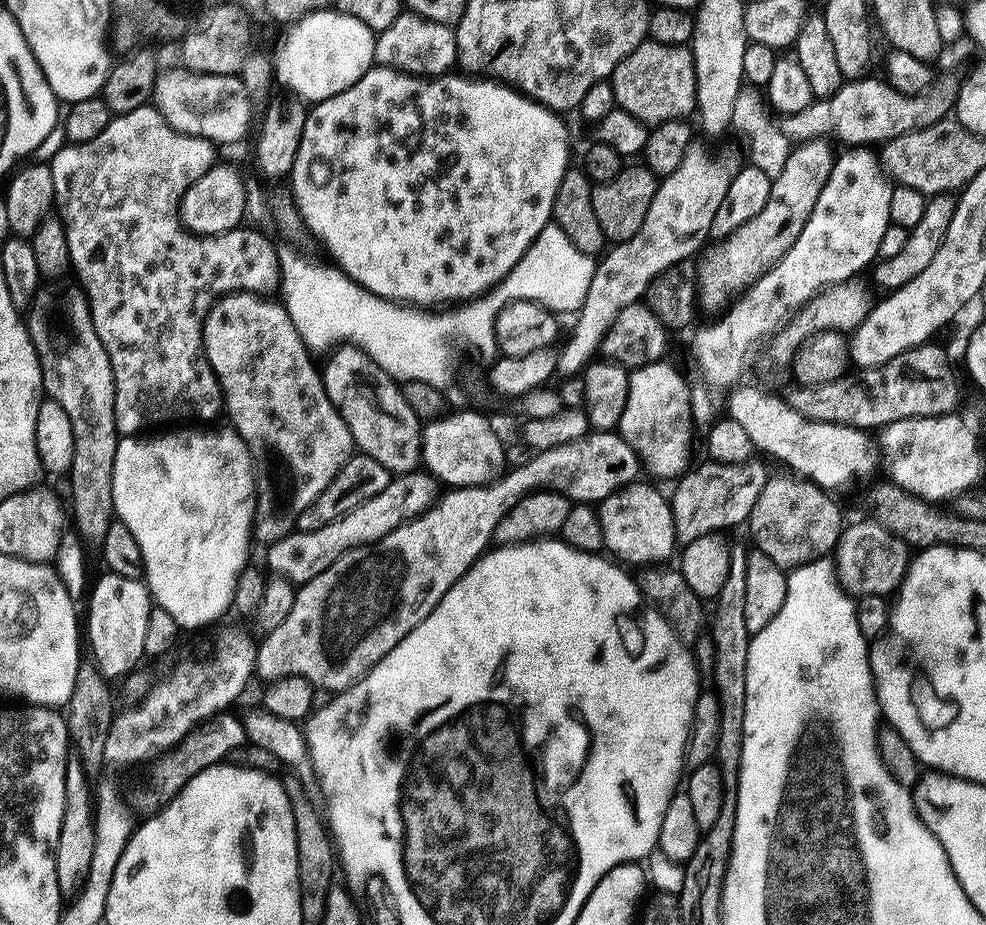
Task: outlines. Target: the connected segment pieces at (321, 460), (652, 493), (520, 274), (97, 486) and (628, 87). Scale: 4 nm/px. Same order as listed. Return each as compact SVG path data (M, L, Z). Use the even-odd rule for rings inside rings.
M230 292L226 296L220 297L213 304L212 309L208 311L208 317L204 319L204 357L208 360L212 372L216 376L217 383L220 384L220 395L222 397L222 408L228 412L228 420L237 436L243 440L244 445L248 448L248 454L252 457L253 465L260 466L263 462L268 467L268 492L272 496L276 496L276 512L272 508L267 508L264 502L257 503L256 516L272 520L277 516L284 524L291 525L296 517L302 514L302 510L306 510L306 506L313 504L320 497L322 490L326 490L326 486L330 486L330 482L334 482L334 478L344 466L346 462L354 455L354 441L350 430L346 426L346 422L340 417L340 411L333 406L330 398L324 389L324 377L321 369L312 365L313 353L310 351L304 339L298 334L298 330L294 326L294 322L290 318L287 307L283 303L275 304L272 298L264 294L255 292Z
M633 482L599 501L598 511L602 522L604 548L612 551L617 561L639 566L660 566L672 551L678 548L674 522L672 521L672 505L669 497L664 496L656 488L648 484Z
M550 222L540 231L538 238L534 238L534 242L507 276L496 285L491 295L483 301L484 308L490 312L488 314L497 314L513 300L534 300L556 314L575 313L586 298L586 290L590 290L590 278L596 265L597 261L593 257L582 255L574 242L570 242L570 238L562 234L560 227L555 222Z
M48 282L36 289L32 296L32 302L26 312L26 323L28 325L28 333L32 339L34 350L38 354L38 362L42 370L42 378L44 379L43 391L46 393L47 399L53 404L62 406L62 410L66 414L66 418L70 418L70 430L74 430L74 458L70 469L70 477L72 476L72 508L70 504L70 516L76 519L76 529L81 537L90 540L101 541L106 534L106 530L112 524L114 519L114 505L112 503L112 475L114 474L114 458L116 457L116 446L118 443L118 433L116 430L116 411L114 410L114 374L112 373L112 363L106 354L106 350L102 346L102 338L98 338L98 333L94 330L94 322L92 321L90 306L88 305L88 297L79 283L75 284L56 284L60 282Z
M645 39L639 44L618 66L612 71L610 77L612 85L612 98L615 107L628 112L644 124L655 126L667 120L683 121L683 116L688 116L697 111L696 107L696 61L693 60L691 51L687 47L670 47L659 44L657 40Z

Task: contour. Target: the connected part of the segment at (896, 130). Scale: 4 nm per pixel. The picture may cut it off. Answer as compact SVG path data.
M864 76L858 80L845 81L845 84L828 99L820 98L805 110L796 111L796 136L788 140L792 144L809 142L828 136L830 132L838 136L847 147L872 146L877 142L883 144L901 135L924 129L939 123L944 112L940 104L934 104L922 96L906 97L896 91L883 79Z

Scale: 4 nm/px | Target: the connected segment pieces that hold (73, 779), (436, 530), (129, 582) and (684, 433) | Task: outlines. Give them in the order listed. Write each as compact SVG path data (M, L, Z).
M80 758L69 759L66 766L66 794L64 795L64 813L62 830L58 834L58 846L54 858L54 874L61 893L75 894L84 887L90 870L90 858L94 858L96 841L96 817L94 815L94 788L88 785L89 773L84 771L84 762Z
M552 448L550 450L542 450L533 455L533 460L528 460L525 464L520 464L512 473L501 475L492 481L491 484L475 484L472 488L452 488L451 490L439 497L432 507L427 508L421 516L415 516L413 520L407 520L405 524L400 524L390 534L386 534L376 544L370 544L363 548L351 548L346 554L342 554L342 558L338 558L326 570L322 570L322 574L318 574L309 584L303 585L295 593L293 608L286 614L285 621L280 626L267 633L263 637L264 641L259 641L256 650L255 675L261 676L264 682L273 682L281 680L284 676L300 676L312 685L313 689L320 690L325 688L328 694L339 694L344 689L349 688L351 684L357 684L377 664L382 658L386 658L386 654L390 654L390 650L394 650L394 646L398 646L398 642L402 642L402 638L406 638L406 634L410 634L410 630L414 630L424 619L432 613L434 606L438 606L438 602L455 586L457 582L468 573L468 569L485 555L486 549L493 543L496 535L496 527L498 522L502 522L502 518L508 513L514 505L520 501L523 496L527 496L530 492L537 490L551 490L554 485L560 484L560 464L552 461Z
M105 571L103 575L97 584L95 581L91 585L90 595L87 597L86 644L87 647L88 644L92 647L91 659L101 676L124 678L141 663L139 660L144 656L142 642L146 635L146 618L154 607L154 601L144 580L126 578L110 571Z
M668 362L644 364L629 375L630 390L626 394L626 410L618 429L645 469L656 476L676 478L685 471L684 455L692 446L692 392L688 384Z

